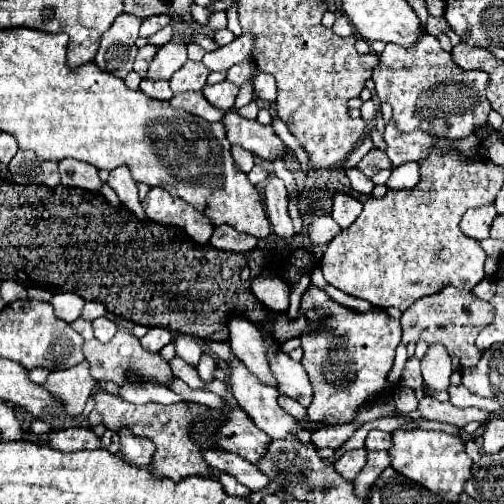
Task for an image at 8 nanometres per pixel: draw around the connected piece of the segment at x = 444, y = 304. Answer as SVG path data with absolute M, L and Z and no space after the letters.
M445 287L431 297L421 297L413 307L409 307L403 313L401 343L403 345L419 343L419 341L425 341L427 345L441 343L447 347L447 353L453 361L453 369L463 373L463 369L471 369L481 359L481 349L477 349L475 345L475 337L483 327L487 327L493 321L493 315L495 315L495 307L489 301L479 299L473 291Z

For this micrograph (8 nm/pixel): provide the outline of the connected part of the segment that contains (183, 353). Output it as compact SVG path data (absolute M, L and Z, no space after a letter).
M179 335L179 337L173 339L173 345L175 345L175 355L181 357L187 365L195 367L199 363L199 357L203 353L203 347L201 347L201 343L195 337Z

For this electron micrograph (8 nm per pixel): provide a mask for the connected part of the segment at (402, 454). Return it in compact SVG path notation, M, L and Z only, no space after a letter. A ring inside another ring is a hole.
M395 429L393 433L393 447L389 449L391 455L391 467L409 477L411 481L417 481L421 487L441 495L445 501L453 503L459 501L465 481L469 479L473 461L465 453L465 445L443 431L419 431L419 429Z

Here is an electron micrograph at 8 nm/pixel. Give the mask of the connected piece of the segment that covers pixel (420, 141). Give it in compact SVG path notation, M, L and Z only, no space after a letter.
M391 119L391 123L385 127L385 135L383 135L385 143L387 143L387 155L393 163L393 167L405 163L405 161L419 161L427 155L429 149L439 149L439 151L455 151L455 147L451 149L443 149L433 145L433 135L429 133L421 133L421 131L413 131L413 133L399 133L395 129L395 121Z

